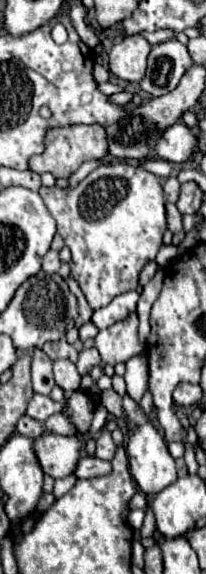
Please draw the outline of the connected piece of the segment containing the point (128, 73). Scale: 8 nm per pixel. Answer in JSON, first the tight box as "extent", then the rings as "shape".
{"extent":[109,36,151,82],"shape":[[[127,36],[109,52],[109,72],[125,82],[141,82],[151,46],[141,36]]]}

